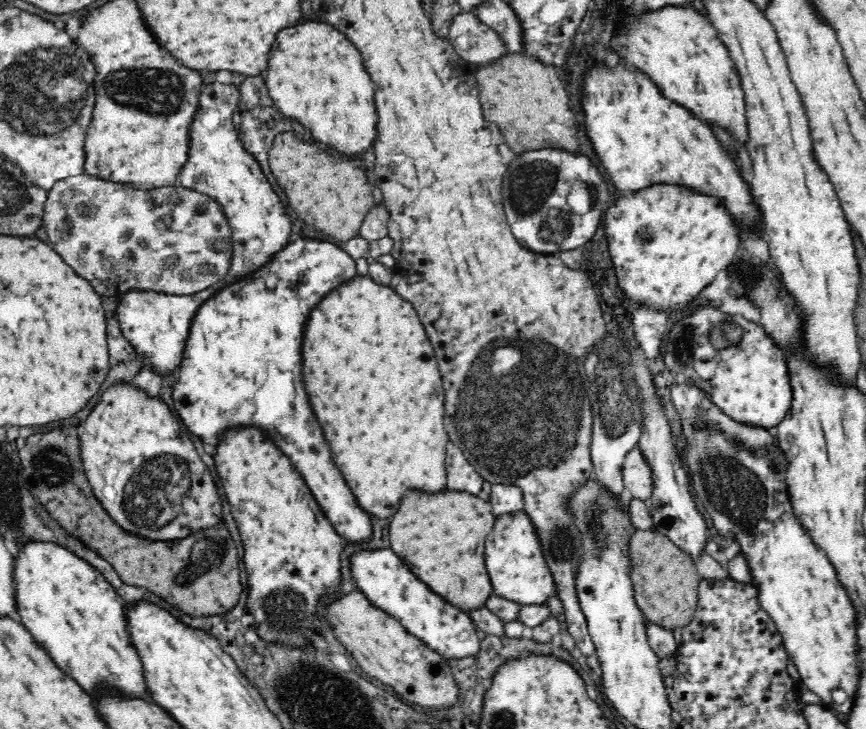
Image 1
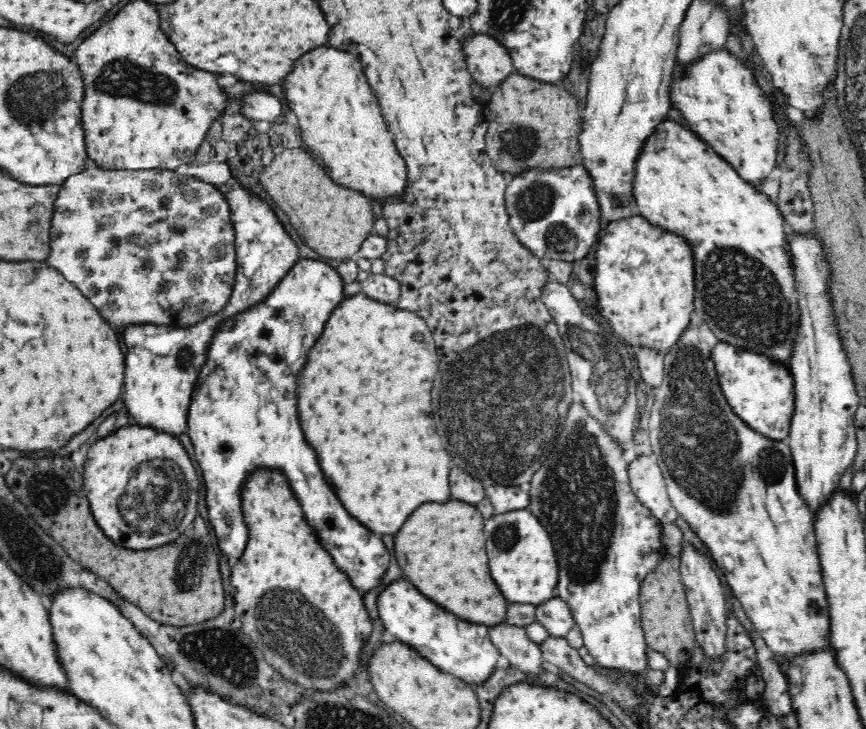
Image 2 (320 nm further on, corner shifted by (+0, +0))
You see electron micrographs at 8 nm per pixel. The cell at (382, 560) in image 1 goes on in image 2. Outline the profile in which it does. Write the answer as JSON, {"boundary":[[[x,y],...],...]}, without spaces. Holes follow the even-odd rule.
{"boundary":[[[408,578],[390,582],[377,594],[376,606],[385,630],[397,640],[412,645],[414,650],[442,672],[453,674],[474,686],[482,684],[496,670],[500,653],[489,638],[488,628],[460,620],[456,614],[442,610],[438,604],[420,594],[420,590]]]}

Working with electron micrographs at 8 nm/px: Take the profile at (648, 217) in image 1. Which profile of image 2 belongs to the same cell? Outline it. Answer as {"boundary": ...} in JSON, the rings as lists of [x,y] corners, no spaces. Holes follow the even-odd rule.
{"boundary":[[[632,215],[630,218],[620,218],[620,220],[608,221],[605,230],[600,235],[597,241],[598,247],[596,250],[596,264],[594,268],[594,280],[595,280],[595,292],[598,298],[598,306],[602,310],[602,316],[610,320],[610,325],[614,332],[618,336],[622,337],[626,342],[634,344],[638,347],[646,346],[652,347],[657,351],[665,353],[680,340],[680,336],[690,326],[690,316],[695,311],[695,298],[696,298],[696,257],[694,257],[694,251],[692,251],[692,245],[688,243],[688,239],[682,235],[682,233],[676,233],[676,231],[664,229],[660,225],[654,225],[654,223],[648,221],[642,215]]]}

